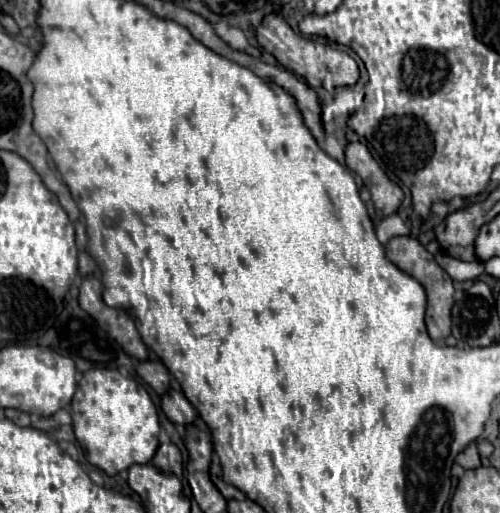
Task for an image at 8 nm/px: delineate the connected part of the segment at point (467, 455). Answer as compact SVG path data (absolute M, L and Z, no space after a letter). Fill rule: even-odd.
M471 442L461 454L457 454L457 464L463 466L465 470L469 468L479 468L481 460L479 460L479 452L477 452L477 444Z

